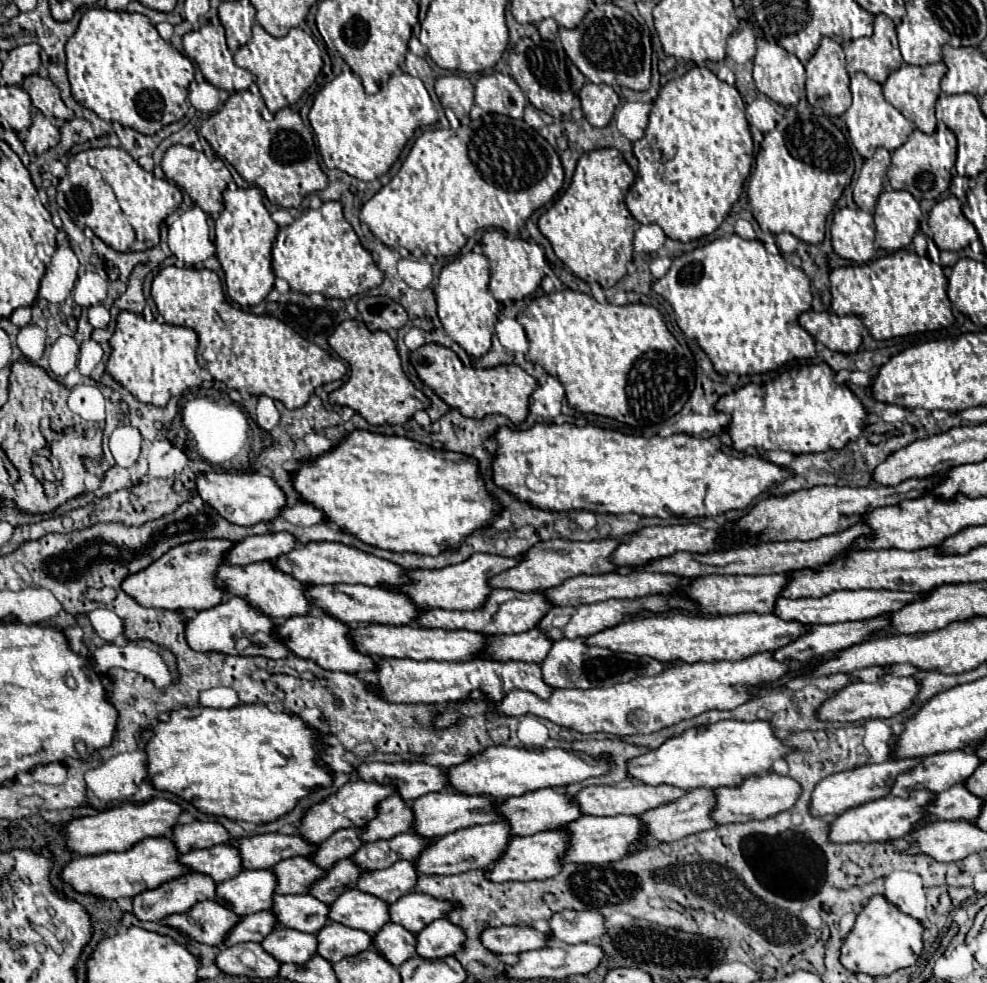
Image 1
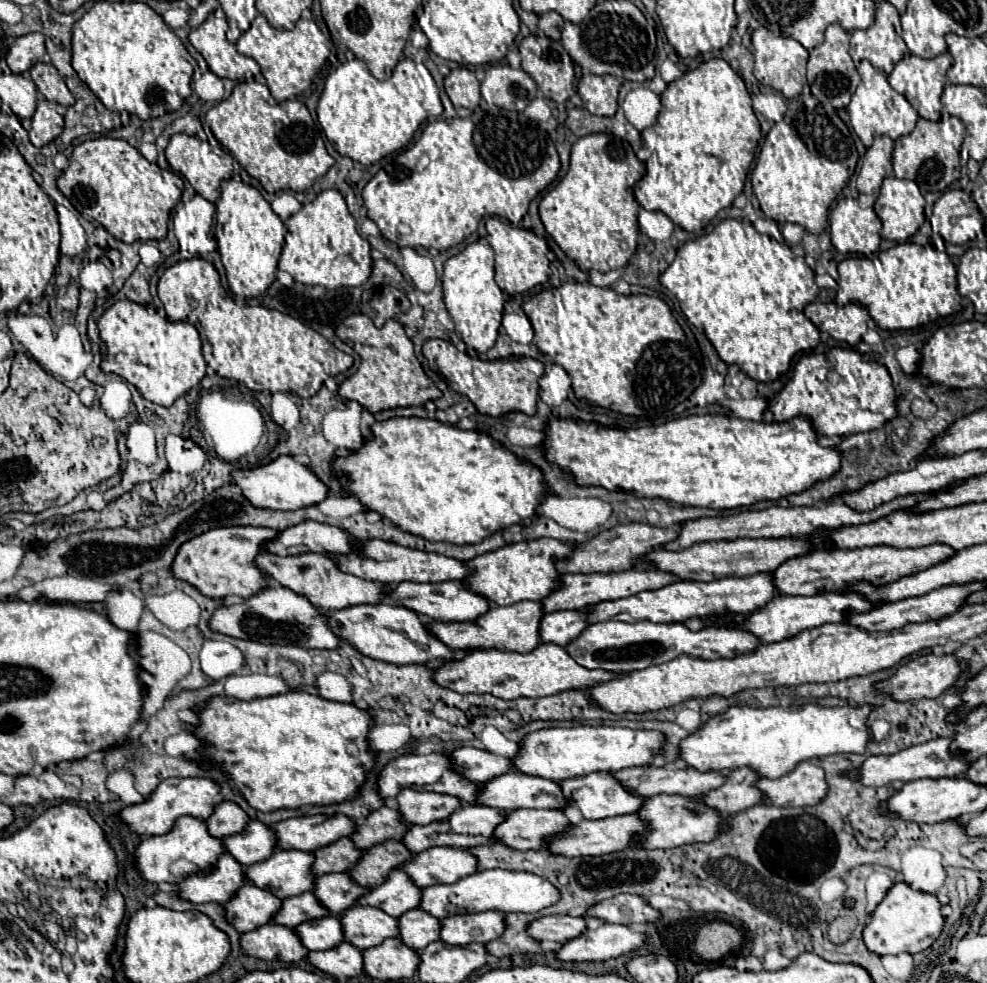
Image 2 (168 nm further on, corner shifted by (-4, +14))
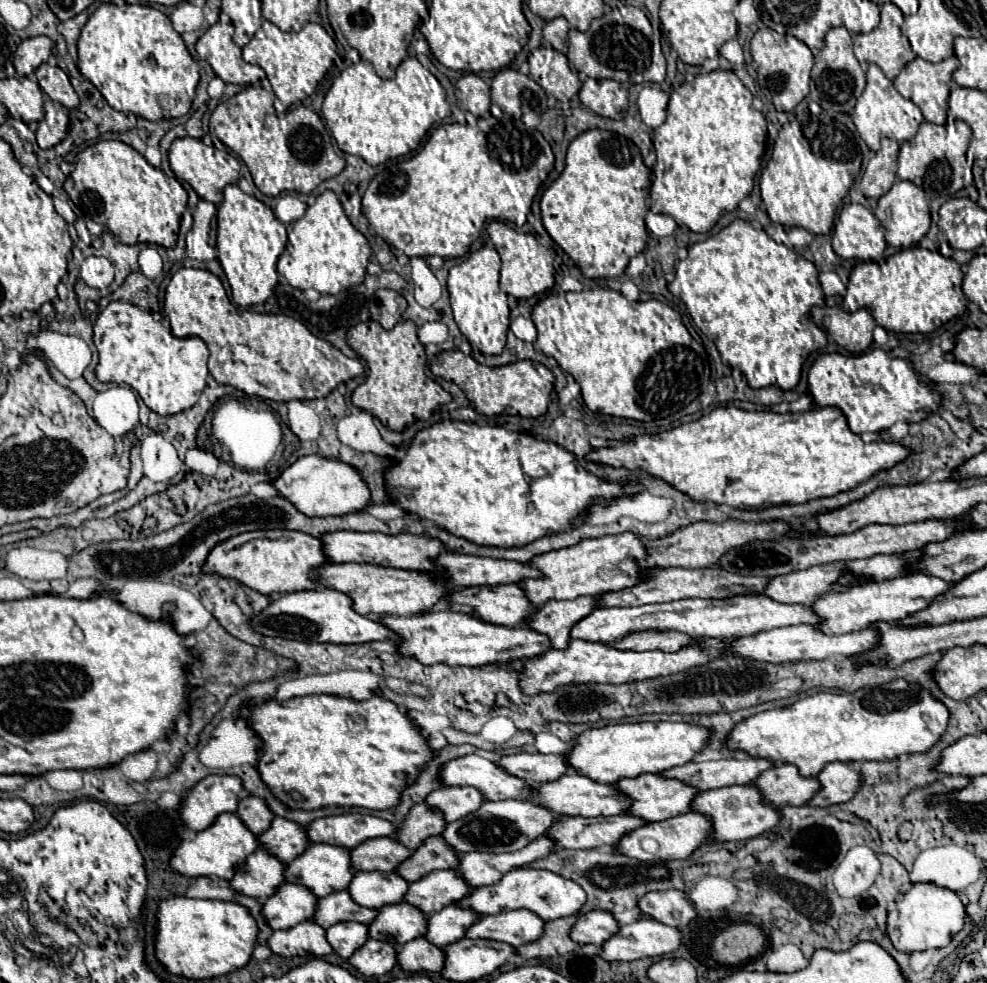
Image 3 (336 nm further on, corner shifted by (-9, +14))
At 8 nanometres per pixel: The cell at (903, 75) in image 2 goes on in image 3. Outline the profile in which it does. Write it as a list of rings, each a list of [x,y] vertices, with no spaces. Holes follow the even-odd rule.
[[[956,56],[947,58],[943,62],[927,62],[923,58],[915,58],[911,60],[903,70],[901,74],[893,80],[895,88],[901,92],[901,96],[913,100],[927,122],[933,122],[933,124],[943,124],[945,122],[945,116],[947,116],[947,100],[949,100],[949,93],[952,85],[953,70],[959,67],[959,60]]]

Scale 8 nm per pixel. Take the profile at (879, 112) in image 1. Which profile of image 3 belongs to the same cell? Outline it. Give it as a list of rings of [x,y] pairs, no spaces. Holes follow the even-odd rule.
[[[869,64],[869,68],[867,68],[867,86],[865,86],[861,98],[857,100],[855,108],[853,108],[853,122],[857,126],[859,136],[865,140],[865,144],[871,150],[879,150],[879,140],[883,136],[893,138],[897,142],[911,140],[917,134],[919,124],[923,122],[923,114],[921,114],[917,104],[913,104],[911,100],[903,98],[897,92],[893,82],[887,76],[883,76],[883,72],[879,72],[877,64]]]

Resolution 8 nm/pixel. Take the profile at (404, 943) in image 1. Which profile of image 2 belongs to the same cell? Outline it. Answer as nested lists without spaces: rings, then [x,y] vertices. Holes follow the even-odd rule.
[[[424,910],[406,912],[400,918],[400,938],[406,946],[414,950],[424,950],[428,944],[440,940],[440,920]]]

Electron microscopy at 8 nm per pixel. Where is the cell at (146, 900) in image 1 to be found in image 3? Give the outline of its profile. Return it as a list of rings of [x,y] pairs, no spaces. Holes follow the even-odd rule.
[[[259,848],[259,852],[247,856],[247,864],[235,872],[229,886],[243,896],[265,900],[277,890],[279,884],[285,882],[283,868],[285,864],[281,860]]]

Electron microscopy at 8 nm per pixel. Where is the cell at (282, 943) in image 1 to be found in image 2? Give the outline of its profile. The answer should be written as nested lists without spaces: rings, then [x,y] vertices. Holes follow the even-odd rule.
[[[336,916],[312,920],[310,924],[300,924],[296,930],[308,950],[330,950],[344,942],[344,930]]]

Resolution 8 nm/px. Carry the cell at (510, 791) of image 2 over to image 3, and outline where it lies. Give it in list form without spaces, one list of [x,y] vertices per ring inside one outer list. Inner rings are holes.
[[[567,772],[567,776],[561,776],[559,780],[555,780],[555,784],[535,786],[535,802],[555,814],[567,816],[615,816],[623,814],[629,806],[629,800],[619,796],[613,786],[593,782],[585,776],[579,776],[577,772]]]

